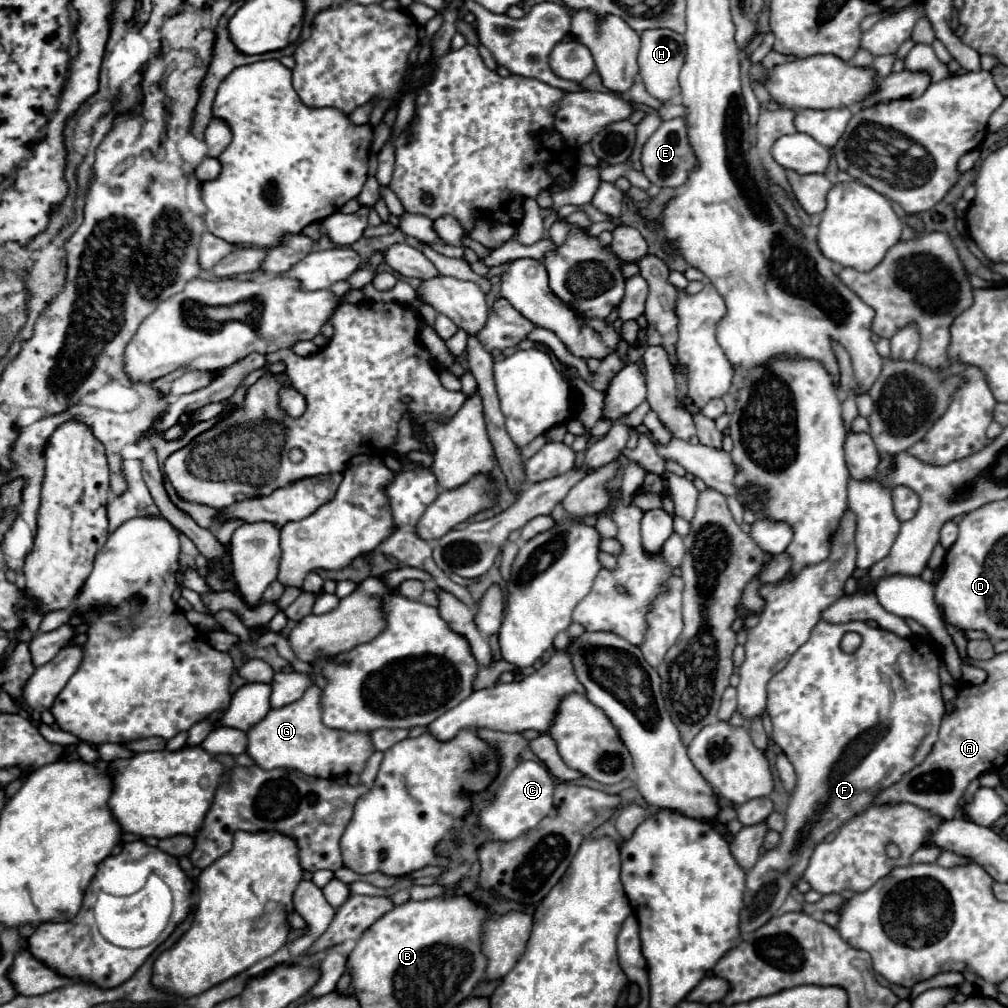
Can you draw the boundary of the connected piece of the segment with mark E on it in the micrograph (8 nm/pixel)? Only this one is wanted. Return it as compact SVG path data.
M673 118L665 120L655 134L645 142L643 154L641 154L641 164L643 164L643 174L649 178L651 184L659 188L679 188L687 182L689 172L697 168L697 158L689 142L689 132L687 132L687 120L685 118Z

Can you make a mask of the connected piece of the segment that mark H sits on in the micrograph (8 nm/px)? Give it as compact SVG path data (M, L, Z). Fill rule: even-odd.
M645 30L641 32L641 50L639 50L639 74L641 80L647 88L647 92L661 100L661 102L669 102L671 98L681 94L677 76L679 76L679 68L685 62L685 40L681 34L671 32L671 30Z

